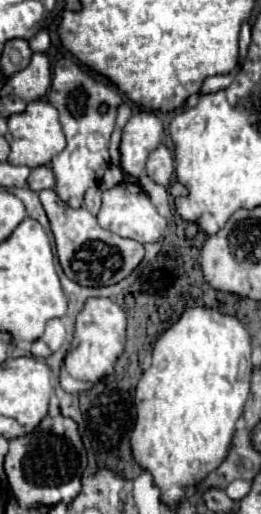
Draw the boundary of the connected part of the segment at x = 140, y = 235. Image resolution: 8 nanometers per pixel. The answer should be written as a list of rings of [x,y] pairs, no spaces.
[[[122,182],[116,188],[106,190],[102,194],[102,208],[98,212],[98,224],[122,238],[132,238],[146,244],[146,242],[156,242],[162,236],[162,232],[168,226],[168,220],[156,212],[154,204],[150,202],[146,192],[138,184]]]

